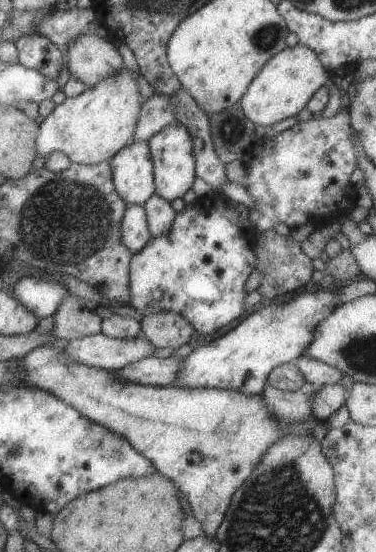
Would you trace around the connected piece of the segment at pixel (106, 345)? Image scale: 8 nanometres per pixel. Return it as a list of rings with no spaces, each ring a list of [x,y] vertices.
[[[100,332],[69,340],[62,351],[74,362],[107,371],[117,371],[130,363],[152,357],[154,349],[155,346],[142,336],[117,339]]]

